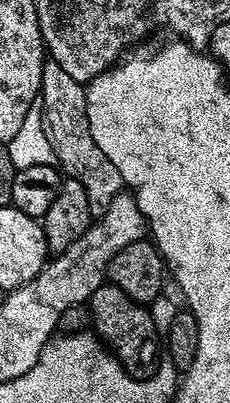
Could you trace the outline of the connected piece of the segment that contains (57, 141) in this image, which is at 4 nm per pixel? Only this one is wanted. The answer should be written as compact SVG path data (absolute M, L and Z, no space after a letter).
M46 62L43 69L43 77L41 78L39 106L45 120L47 141L51 141L53 152L57 155L57 163L60 170L68 178L79 181L79 185L83 185L83 189L87 189L90 216L100 217L111 205L111 201L115 201L115 197L122 194L123 184L119 169L115 169L115 165L111 165L111 161L107 161L107 156L103 153L103 149L99 149L99 145L95 145L95 137L91 137L91 129L87 121L85 87L79 81L75 81L75 77L70 77L57 63Z

